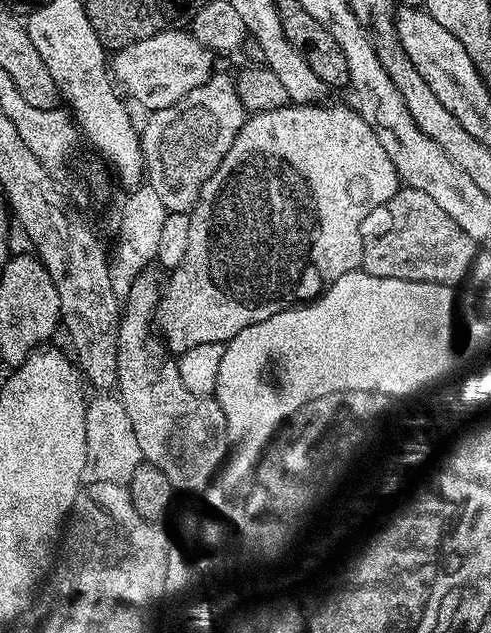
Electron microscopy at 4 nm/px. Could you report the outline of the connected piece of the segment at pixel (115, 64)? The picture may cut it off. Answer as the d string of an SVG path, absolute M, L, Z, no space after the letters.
M168 28L145 40L120 46L110 55L109 73L116 87L132 103L135 101L137 105L144 106L144 111L160 110L177 104L177 100L193 92L193 88L210 80L216 69L217 58L212 51L200 44L186 29L175 29Z

